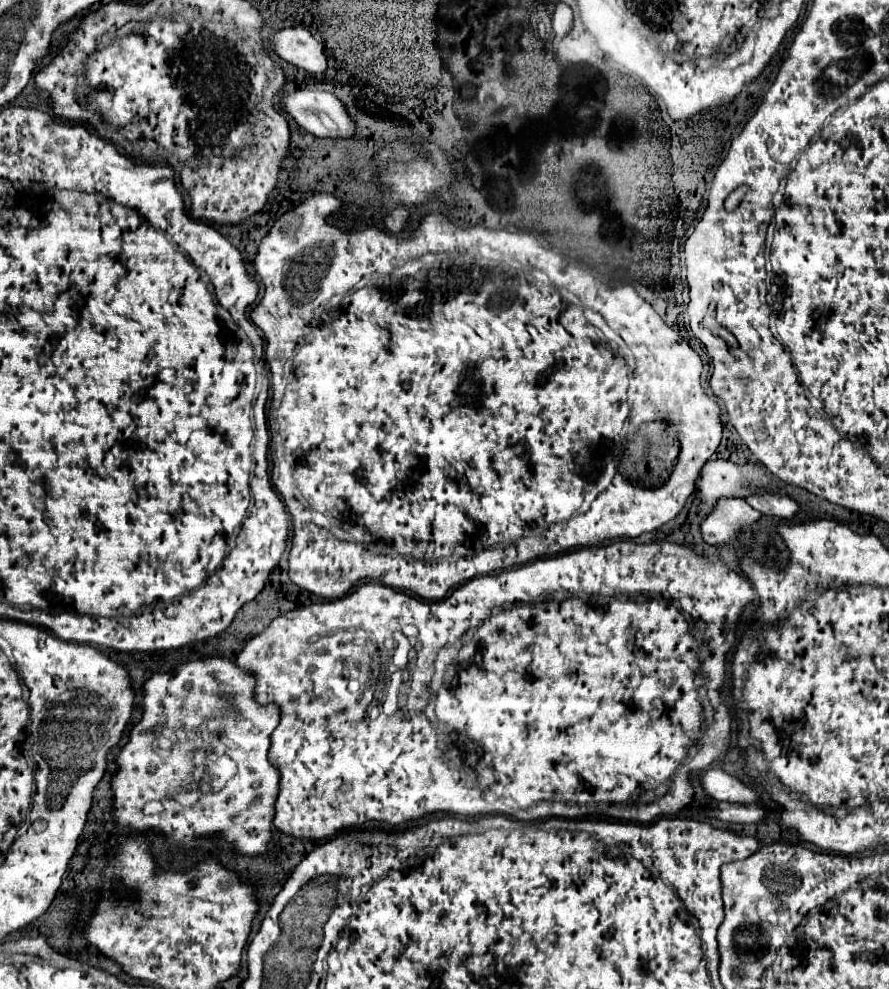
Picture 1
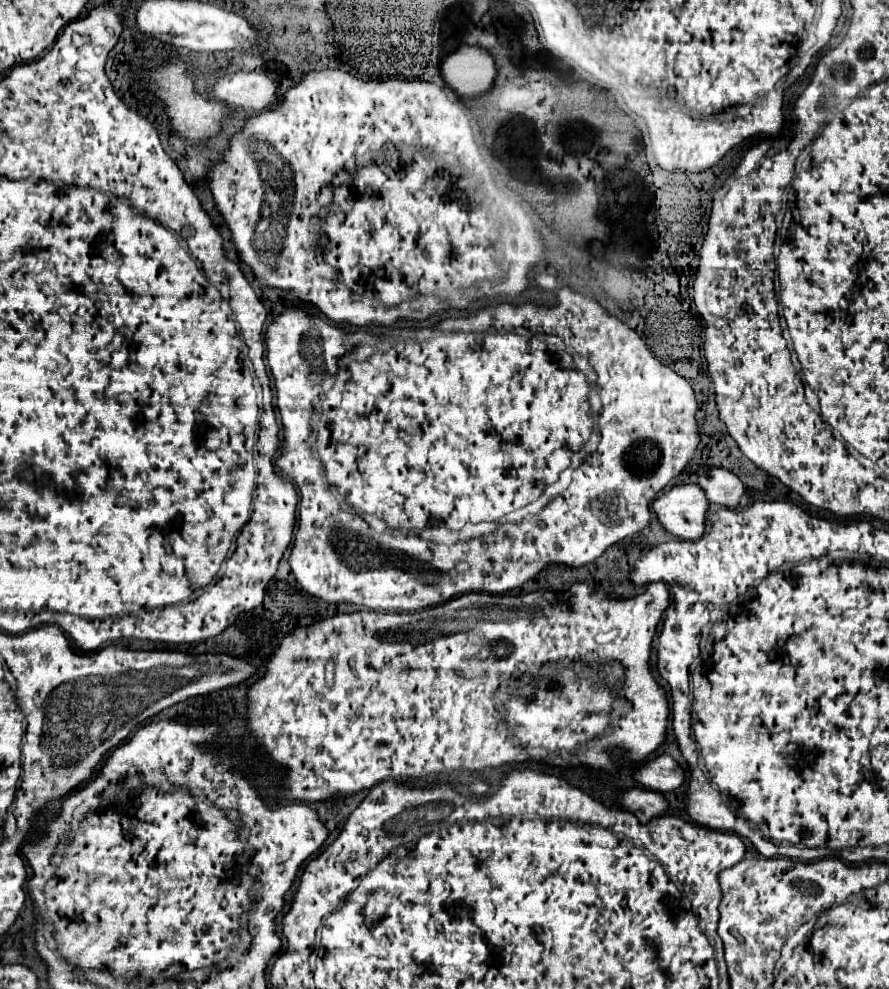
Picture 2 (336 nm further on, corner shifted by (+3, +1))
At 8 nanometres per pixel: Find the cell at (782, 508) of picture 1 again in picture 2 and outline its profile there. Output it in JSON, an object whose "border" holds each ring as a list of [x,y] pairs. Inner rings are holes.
{"border":[[[714,468],[708,476],[700,476],[698,484],[706,490],[710,502],[726,508],[738,508],[740,498],[746,494],[740,478],[724,468]]]}

